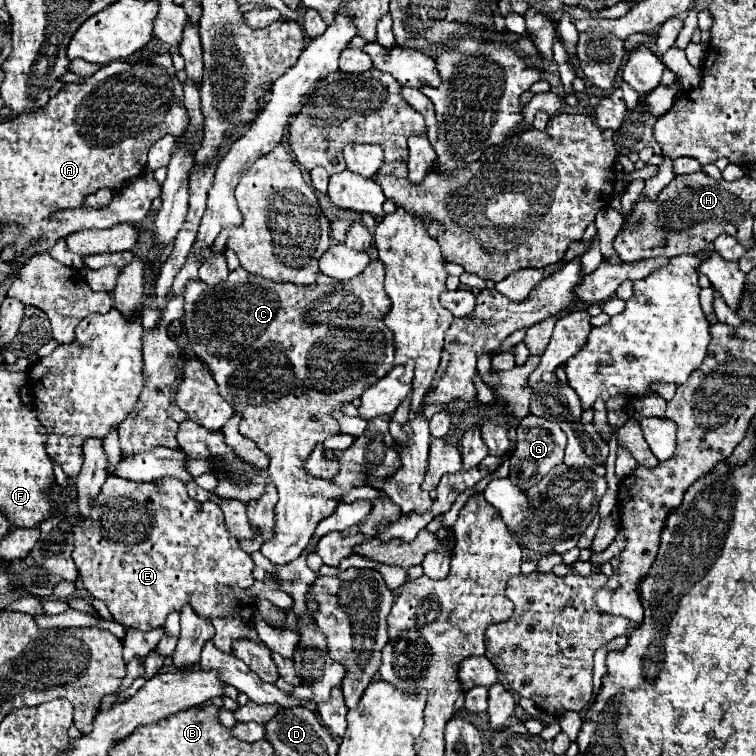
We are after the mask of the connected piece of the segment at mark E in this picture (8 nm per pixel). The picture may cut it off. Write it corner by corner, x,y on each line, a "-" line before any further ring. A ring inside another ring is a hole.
110,476
90,504
90,516
78,516
78,522
74,524
72,558
84,588
92,598
102,600
108,606
114,622
148,632
162,626
172,610
180,612
184,604
190,604
196,608
198,616
206,616
206,620
214,624
216,636
212,642
216,648
222,648
222,652
230,654
232,642
238,636
252,636
258,640
252,624
254,600
244,588
232,584
252,584
254,562
250,554
240,548
238,540
226,530
218,504
192,500
182,480
166,478
150,484
130,484
130,480
118,480
118,476

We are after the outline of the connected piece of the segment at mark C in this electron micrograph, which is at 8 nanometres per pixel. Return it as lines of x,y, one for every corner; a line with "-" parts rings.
372,260
368,264
368,268
358,274
356,278
350,278
350,280
332,280
328,276
324,276
322,272
316,274
316,280
308,286
296,286
296,284
274,284
274,280
266,280
264,276
258,276
258,274
248,274
242,266
238,266
234,272
230,272
228,280
226,282
220,282
216,286
210,286
202,280
190,280
188,284
184,284
184,330
188,334
188,342
192,346
192,352
204,360
208,364
208,368
212,370
212,376
218,384
218,390
220,394
230,402
234,404
234,410
242,414
242,422
240,422
240,434
250,438
262,452
266,452
270,456
270,466
268,466
268,472
270,472
270,478
278,490
278,504
276,504
276,526
274,526
274,536
270,540
266,540
260,548
260,552
272,562
272,564
288,564
292,560
296,560
302,550
308,546
310,538
314,536
314,530
318,526
320,520
332,516
336,512
336,506
340,502
346,502
346,504
352,504
360,498
366,498
366,500
374,500
374,496
378,496
378,490
372,488
372,486
356,486
352,488
350,492
344,492
332,482
332,480
322,480
322,478
316,478
312,474
308,474
304,470
304,462
306,458
312,454
314,446
324,442
328,436
332,434
340,434
340,422
336,418
336,412
342,410
344,404
360,398
364,394
364,390
368,390
370,386
374,386
382,376
386,376
392,368
394,368
394,334
390,328
386,328
384,324
384,316
388,314
390,310
390,298
384,290
384,264
380,260

